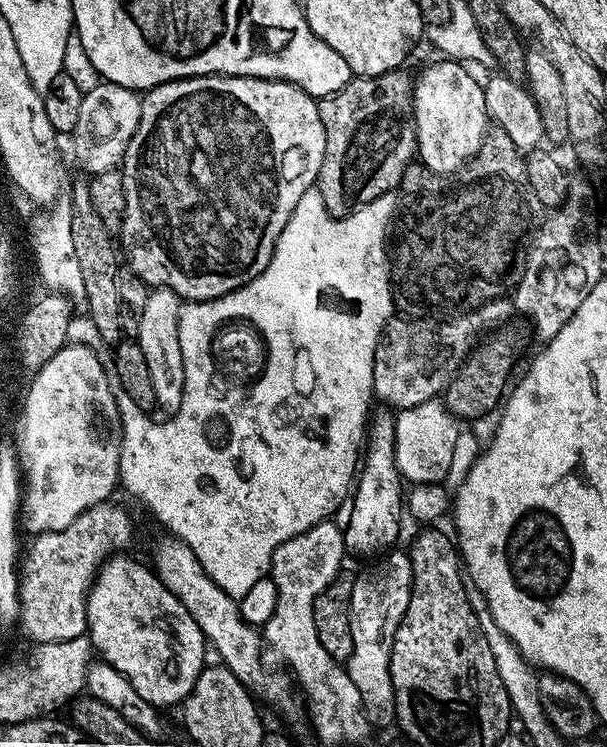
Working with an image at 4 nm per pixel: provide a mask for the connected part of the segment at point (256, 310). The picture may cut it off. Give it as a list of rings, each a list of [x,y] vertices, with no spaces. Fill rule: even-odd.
[[[313,186],[298,198],[298,206],[294,206],[294,214],[290,214],[290,222],[280,235],[280,243],[272,255],[272,263],[266,266],[258,278],[249,284],[243,284],[228,295],[210,300],[183,301],[178,310],[178,342],[181,343],[182,366],[186,370],[186,382],[182,394],[182,406],[167,417],[165,424],[155,424],[147,412],[124,410],[120,413],[120,475],[119,483],[128,487],[132,496],[137,496],[146,507],[152,511],[152,516],[164,528],[169,528],[171,535],[181,540],[195,554],[198,562],[204,567],[206,574],[223,592],[233,598],[239,598],[254,586],[254,582],[265,579],[266,573],[272,567],[272,555],[282,542],[310,530],[314,525],[332,516],[341,530],[350,523],[354,510],[353,497],[349,495],[358,472],[358,461],[362,456],[362,445],[366,440],[366,425],[370,420],[370,409],[374,404],[372,391],[372,375],[374,374],[374,350],[378,346],[378,338],[384,332],[384,327],[394,316],[392,302],[392,282],[390,279],[390,248],[386,241],[390,236],[389,225],[393,223],[398,200],[392,192],[374,198],[374,202],[362,205],[346,216],[333,216],[322,198],[319,187]],[[224,316],[252,316],[260,321],[264,332],[268,332],[266,344],[272,347],[272,368],[268,368],[268,376],[248,396],[240,393],[240,380],[220,380],[220,375],[214,371],[210,362],[210,339],[212,328],[216,328],[216,320],[224,320]]]

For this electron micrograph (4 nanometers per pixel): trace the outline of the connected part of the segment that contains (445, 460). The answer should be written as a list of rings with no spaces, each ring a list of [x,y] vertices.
[[[441,399],[399,409],[395,421],[395,463],[401,477],[413,485],[440,484],[448,475],[452,486],[459,486],[482,451],[482,443],[474,433],[464,432],[458,437],[459,423]]]

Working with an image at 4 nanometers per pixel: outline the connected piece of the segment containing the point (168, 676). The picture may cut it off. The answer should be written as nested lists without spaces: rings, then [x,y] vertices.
[[[128,554],[109,556],[96,573],[86,602],[86,635],[93,649],[107,664],[114,666],[114,670],[121,672],[130,682],[130,686],[134,686],[134,690],[138,690],[138,694],[146,698],[146,702],[164,710],[167,704],[179,705],[192,693],[194,682],[206,667],[206,641],[198,622],[190,618],[186,606],[182,606],[182,602],[178,602],[178,598],[170,594],[170,590],[157,578],[155,571],[147,563],[139,564],[124,555]]]

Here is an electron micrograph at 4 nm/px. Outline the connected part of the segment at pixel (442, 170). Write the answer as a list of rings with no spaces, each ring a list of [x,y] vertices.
[[[442,58],[426,67],[413,83],[412,111],[416,128],[417,155],[430,171],[440,175],[459,172],[476,156],[490,124],[483,83],[477,81],[461,61]]]

